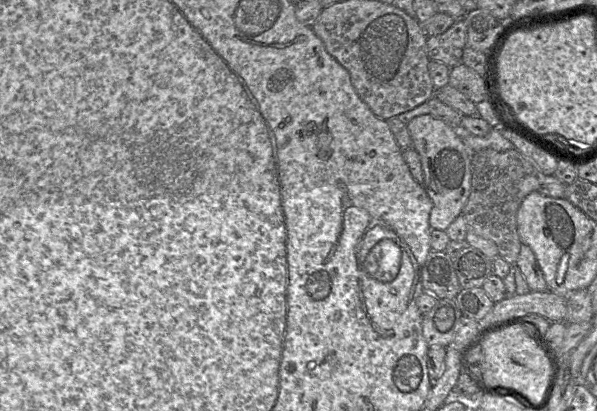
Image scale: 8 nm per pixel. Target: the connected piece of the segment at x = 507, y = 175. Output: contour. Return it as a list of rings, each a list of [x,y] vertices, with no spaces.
[[[483,149],[471,153],[471,191],[461,216],[467,224],[467,232],[495,243],[499,256],[510,265],[516,265],[521,241],[517,232],[517,211],[524,198],[531,192],[539,192],[551,198],[565,199],[566,184],[553,175],[542,173],[534,163],[518,150],[496,151]]]

